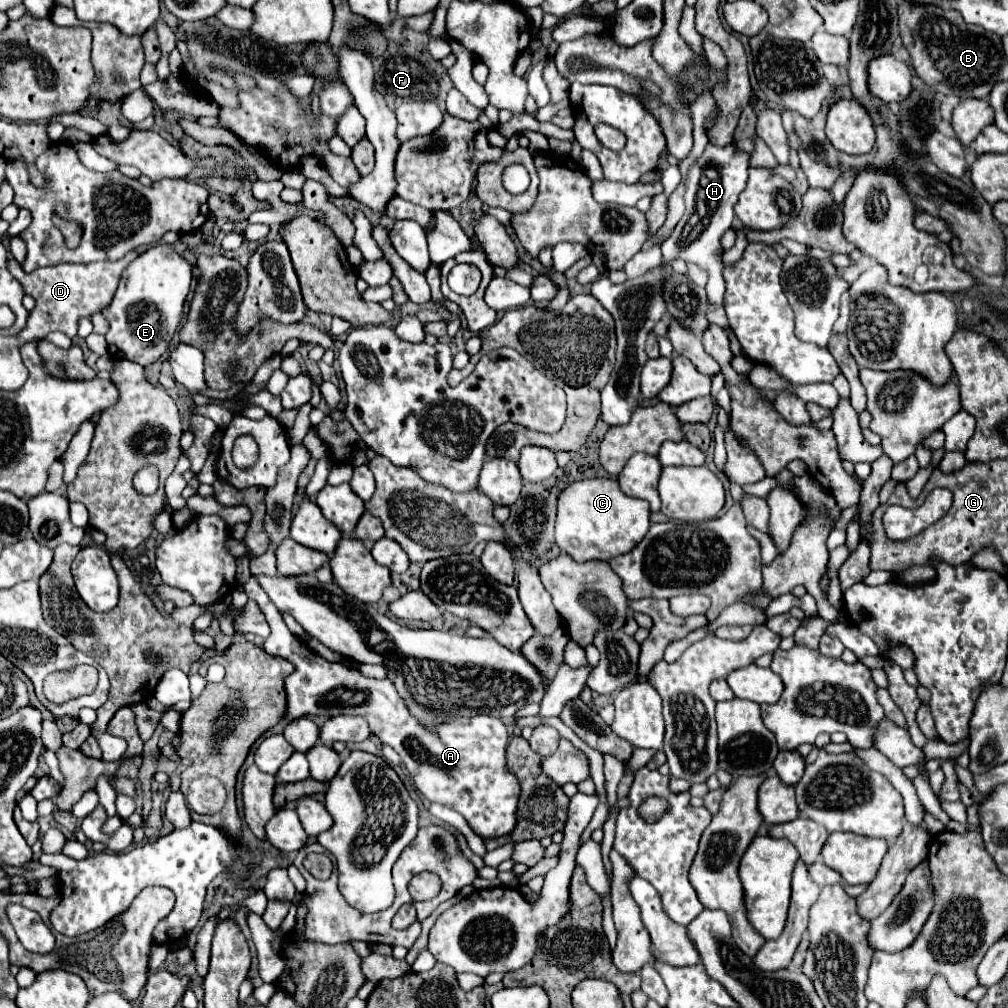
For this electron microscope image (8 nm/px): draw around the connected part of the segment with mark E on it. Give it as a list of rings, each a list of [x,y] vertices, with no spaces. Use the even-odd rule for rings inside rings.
[[[157,243],[141,253],[123,271],[113,301],[103,307],[109,321],[107,349],[115,359],[129,359],[139,365],[151,365],[167,353],[173,333],[179,329],[183,301],[191,287],[191,265],[167,243]]]

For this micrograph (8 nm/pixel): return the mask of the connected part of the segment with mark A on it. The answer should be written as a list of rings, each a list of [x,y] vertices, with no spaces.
[[[249,579],[245,593],[253,599],[269,624],[270,635],[265,639],[263,649],[271,655],[285,657],[295,665],[295,671],[287,677],[287,715],[285,719],[299,719],[303,715],[315,717],[335,717],[335,715],[359,715],[367,719],[371,733],[385,745],[393,747],[407,771],[413,775],[415,787],[431,803],[447,805],[459,811],[469,827],[481,839],[495,839],[509,835],[517,825],[517,805],[521,795],[519,779],[507,769],[507,727],[501,719],[491,715],[475,717],[455,717],[453,721],[437,725],[433,733],[417,717],[411,715],[403,697],[399,697],[393,681],[373,679],[363,673],[361,687],[357,689],[357,671],[345,667],[343,663],[331,663],[315,655],[305,641],[291,635],[281,613],[275,609],[267,593],[257,585],[255,579]]]

